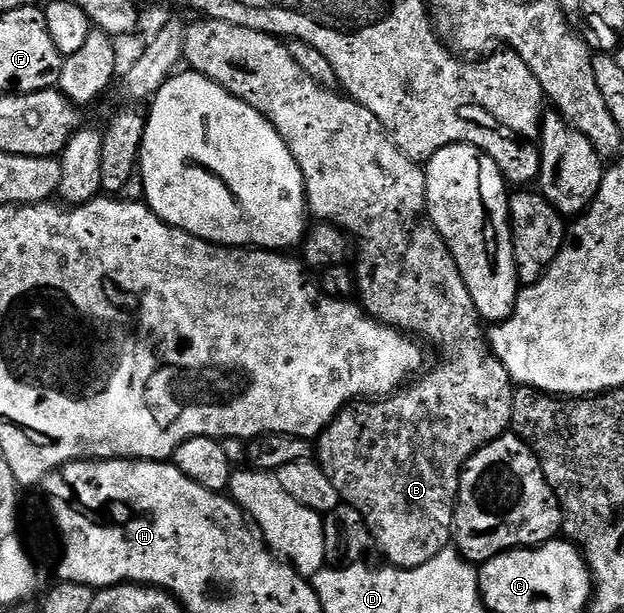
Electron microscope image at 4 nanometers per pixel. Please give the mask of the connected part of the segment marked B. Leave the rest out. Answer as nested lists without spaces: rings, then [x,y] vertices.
[[[202,18],[200,22],[190,22],[185,28],[184,62],[186,64],[190,63],[193,66],[190,68],[196,74],[215,81],[222,89],[229,91],[239,101],[251,105],[251,109],[260,113],[277,130],[279,137],[283,137],[287,149],[291,149],[291,157],[295,157],[295,161],[303,173],[308,214],[312,218],[314,215],[314,220],[333,224],[338,230],[344,231],[355,244],[355,253],[357,249],[355,287],[359,292],[360,306],[378,323],[385,323],[388,327],[396,327],[397,330],[412,333],[414,336],[422,335],[422,337],[417,337],[424,340],[426,344],[434,343],[441,350],[441,364],[434,371],[426,370],[416,381],[410,382],[404,389],[395,391],[392,395],[384,396],[376,401],[357,401],[345,407],[330,421],[329,426],[321,432],[315,443],[316,462],[320,463],[323,473],[327,473],[331,485],[335,485],[341,503],[347,507],[354,507],[356,511],[361,513],[366,525],[369,526],[369,534],[375,540],[376,546],[378,543],[381,546],[382,553],[389,558],[386,560],[395,567],[418,567],[423,565],[436,557],[444,547],[450,546],[453,537],[453,508],[457,505],[457,490],[459,489],[459,481],[465,462],[480,447],[487,446],[491,441],[495,441],[500,435],[506,434],[510,430],[513,422],[515,384],[510,379],[507,369],[503,369],[503,365],[493,354],[483,331],[481,335],[483,320],[471,301],[467,281],[463,281],[463,273],[459,273],[459,265],[455,261],[455,257],[449,251],[443,236],[433,228],[433,222],[428,217],[425,206],[425,173],[422,164],[418,160],[407,157],[394,145],[392,137],[386,133],[379,117],[375,117],[375,113],[371,113],[371,109],[363,109],[363,105],[359,105],[355,100],[313,81],[303,71],[302,66],[295,61],[288,46],[278,36],[259,33],[255,29],[243,29],[239,25],[231,25],[227,21],[219,21],[218,19]]]

